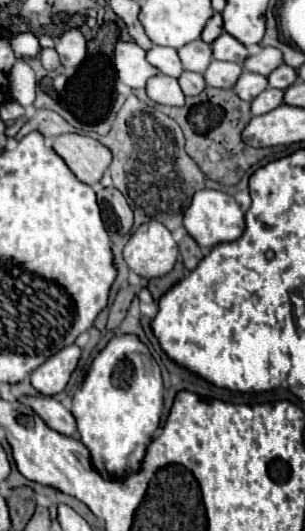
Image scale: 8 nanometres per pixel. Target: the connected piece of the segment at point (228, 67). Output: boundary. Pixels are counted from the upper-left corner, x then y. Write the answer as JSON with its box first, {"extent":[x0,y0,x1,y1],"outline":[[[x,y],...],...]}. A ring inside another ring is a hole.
{"extent":[204,59,242,89],"outline":[[[214,59],[206,73],[204,73],[204,81],[210,87],[220,87],[220,89],[232,89],[232,85],[236,83],[236,77],[240,77],[242,69],[238,63],[232,61],[218,61]]]}

